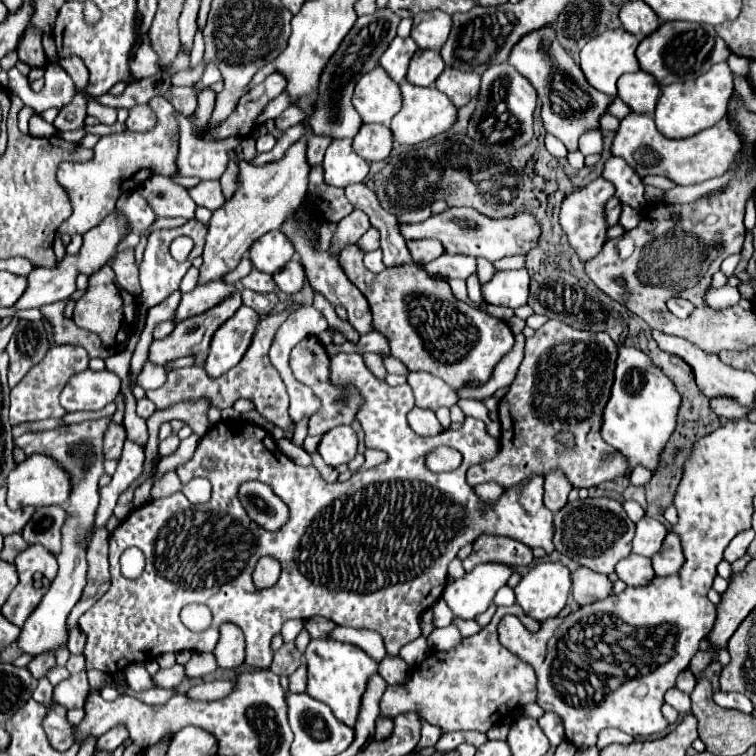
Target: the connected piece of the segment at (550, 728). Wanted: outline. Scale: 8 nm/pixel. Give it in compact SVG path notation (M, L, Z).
M545 712L539 718L539 726L545 732L545 736L549 738L551 746L559 746L565 740L565 730L563 730L563 722L559 720L559 716L555 716L553 712Z

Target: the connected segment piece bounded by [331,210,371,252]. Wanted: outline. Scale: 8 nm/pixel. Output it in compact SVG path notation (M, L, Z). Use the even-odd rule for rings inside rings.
M353 210L347 218L337 224L337 232L331 240L331 252L339 252L347 244L355 244L367 230L371 228L367 214L361 210Z

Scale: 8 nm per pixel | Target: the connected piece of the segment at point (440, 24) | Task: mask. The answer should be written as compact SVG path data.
M421 12L413 20L411 38L419 48L441 50L451 32L451 24L453 20L445 12Z

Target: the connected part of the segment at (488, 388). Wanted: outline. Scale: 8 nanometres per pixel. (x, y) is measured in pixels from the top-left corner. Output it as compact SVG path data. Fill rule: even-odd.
M515 334L515 348L503 358L493 370L487 383L480 388L460 388L457 393L460 398L472 398L482 401L493 395L498 389L510 386L524 356L525 336Z

